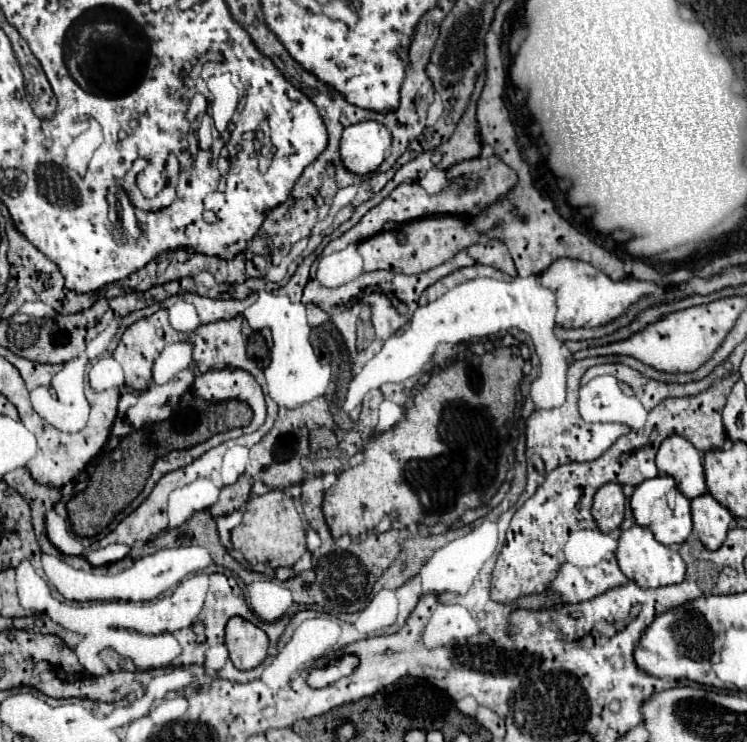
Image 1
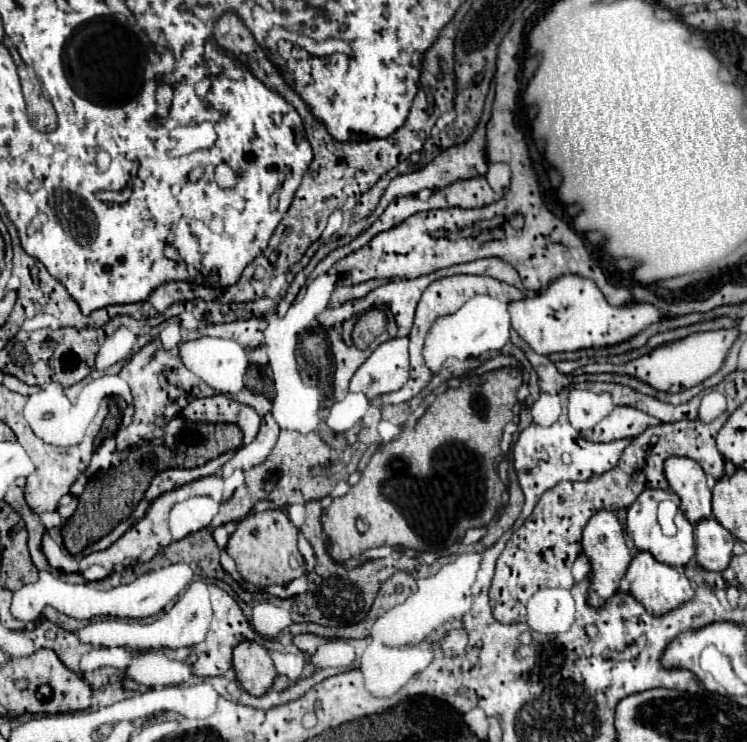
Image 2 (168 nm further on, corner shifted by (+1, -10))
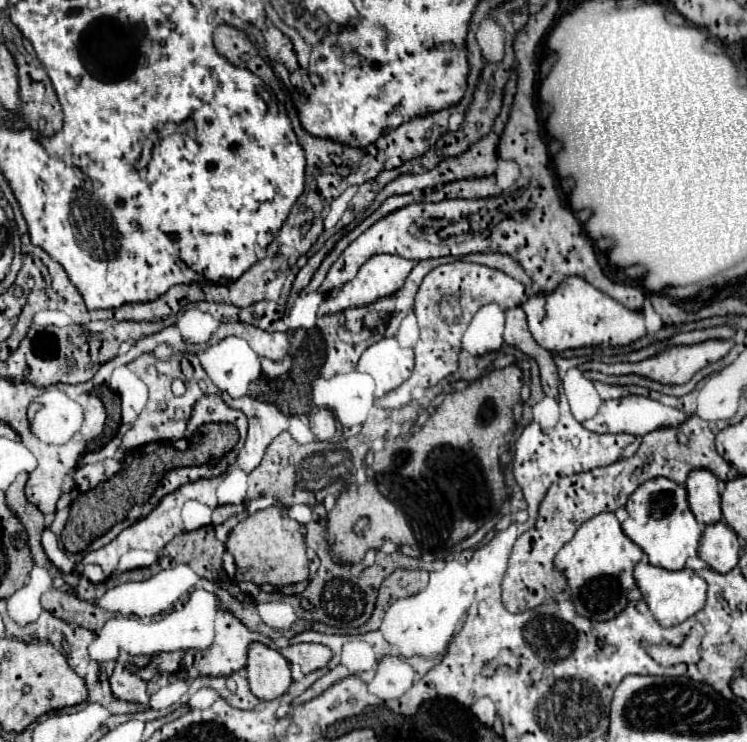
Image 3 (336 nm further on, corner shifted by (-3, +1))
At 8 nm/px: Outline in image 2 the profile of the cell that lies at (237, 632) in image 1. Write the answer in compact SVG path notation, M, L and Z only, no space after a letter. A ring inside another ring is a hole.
M244 641L234 649L234 671L240 687L254 697L268 693L278 675L270 653L252 641Z

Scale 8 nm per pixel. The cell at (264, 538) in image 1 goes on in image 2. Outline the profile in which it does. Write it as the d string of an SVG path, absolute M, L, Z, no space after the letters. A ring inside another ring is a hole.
M262 511L244 517L232 533L226 553L234 559L238 573L244 581L266 589L268 585L288 585L292 579L306 573L304 559L296 547L298 529L292 525L284 511Z

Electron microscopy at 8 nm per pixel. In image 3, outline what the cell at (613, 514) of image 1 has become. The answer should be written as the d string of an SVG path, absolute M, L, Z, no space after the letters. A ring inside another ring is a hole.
M602 512L586 520L582 528L578 528L574 540L562 548L556 556L556 568L566 574L568 588L572 590L572 602L580 616L590 620L608 620L616 616L622 608L626 608L628 598L626 590L636 588L632 578L632 568L638 560L642 560L644 552L636 546L624 532L614 516L614 512Z

